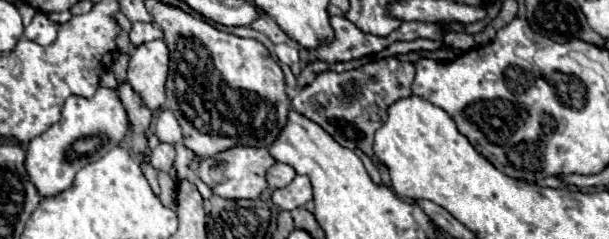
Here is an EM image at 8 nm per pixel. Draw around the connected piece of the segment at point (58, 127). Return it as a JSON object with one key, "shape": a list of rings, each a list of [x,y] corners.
{"shape":[[[98,88],[90,100],[70,96],[62,108],[62,118],[26,146],[24,166],[40,198],[66,192],[72,186],[76,172],[84,168],[84,164],[100,160],[108,150],[118,146],[126,130],[128,118],[122,102],[116,96],[116,90]]]}

